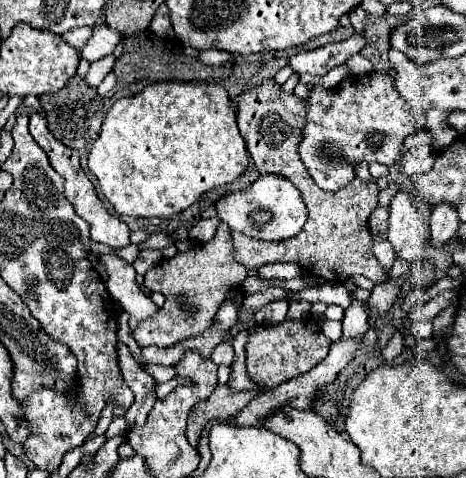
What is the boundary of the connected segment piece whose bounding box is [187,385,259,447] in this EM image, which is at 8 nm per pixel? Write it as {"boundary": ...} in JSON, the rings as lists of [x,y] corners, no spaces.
{"boundary":[[[217,385],[209,399],[199,401],[187,421],[187,441],[197,447],[201,439],[201,431],[209,421],[229,421],[233,419],[259,391],[231,391],[227,385]]]}

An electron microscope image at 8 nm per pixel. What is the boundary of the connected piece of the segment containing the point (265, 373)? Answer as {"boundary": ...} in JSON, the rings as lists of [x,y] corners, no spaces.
{"boundary":[[[301,317],[297,321],[285,319],[277,325],[255,325],[251,327],[249,341],[245,345],[247,353],[247,371],[255,383],[261,387],[277,387],[279,383],[285,383],[293,377],[299,377],[307,373],[311,367],[321,363],[329,351],[331,341],[323,335],[319,323],[315,317]]]}

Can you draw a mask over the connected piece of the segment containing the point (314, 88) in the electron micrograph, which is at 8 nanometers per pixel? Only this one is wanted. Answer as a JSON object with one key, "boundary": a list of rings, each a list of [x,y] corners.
{"boundary":[[[373,69],[367,75],[349,75],[343,79],[339,85],[333,89],[325,89],[321,85],[307,85],[311,91],[305,97],[307,103],[307,123],[301,131],[301,141],[299,141],[299,157],[307,171],[311,173],[313,181],[327,191],[339,191],[347,183],[355,179],[355,167],[365,161],[365,163],[383,163],[383,165],[393,165],[397,163],[401,145],[407,135],[415,133],[419,115],[415,115],[403,99],[399,99],[399,93],[393,87],[393,79],[385,71]]]}

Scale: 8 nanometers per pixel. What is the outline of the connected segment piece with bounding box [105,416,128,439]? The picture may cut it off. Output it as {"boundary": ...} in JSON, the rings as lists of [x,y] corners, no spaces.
{"boundary":[[[124,416],[114,418],[105,433],[106,439],[110,439],[111,437],[118,435],[121,433],[121,431],[123,431],[123,429],[127,427],[127,425],[128,422]]]}

